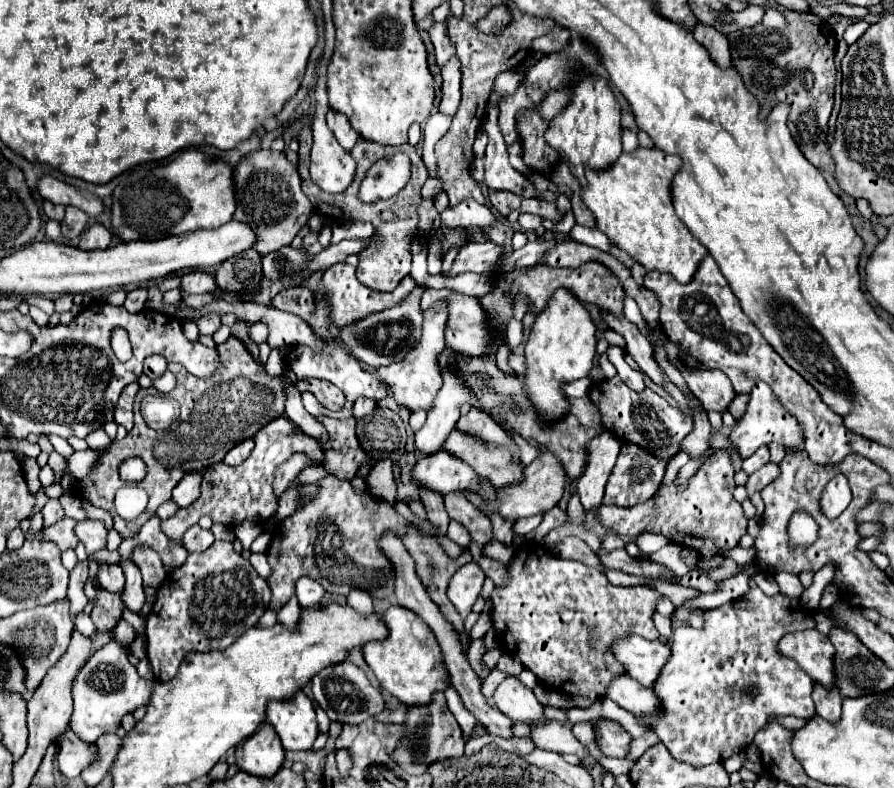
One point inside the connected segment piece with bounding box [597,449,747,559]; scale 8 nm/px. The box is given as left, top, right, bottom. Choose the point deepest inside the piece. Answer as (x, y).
(706, 512)

